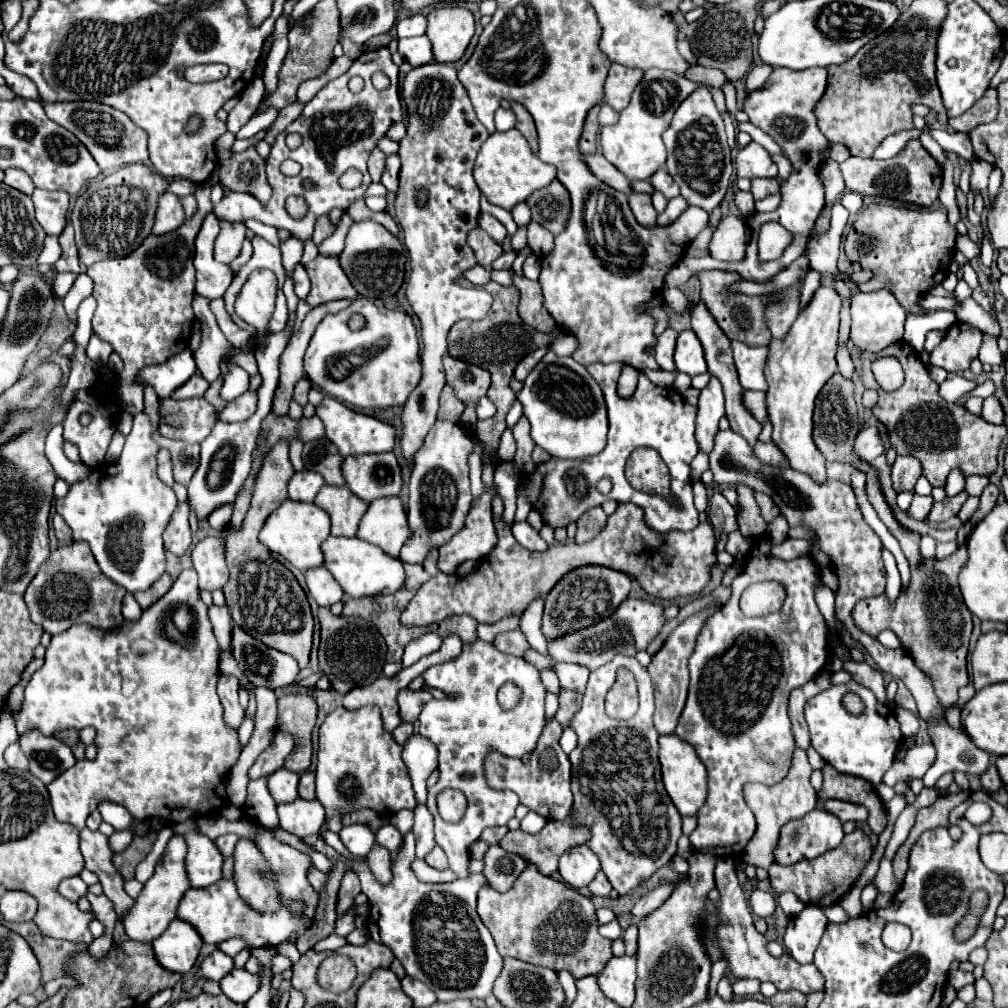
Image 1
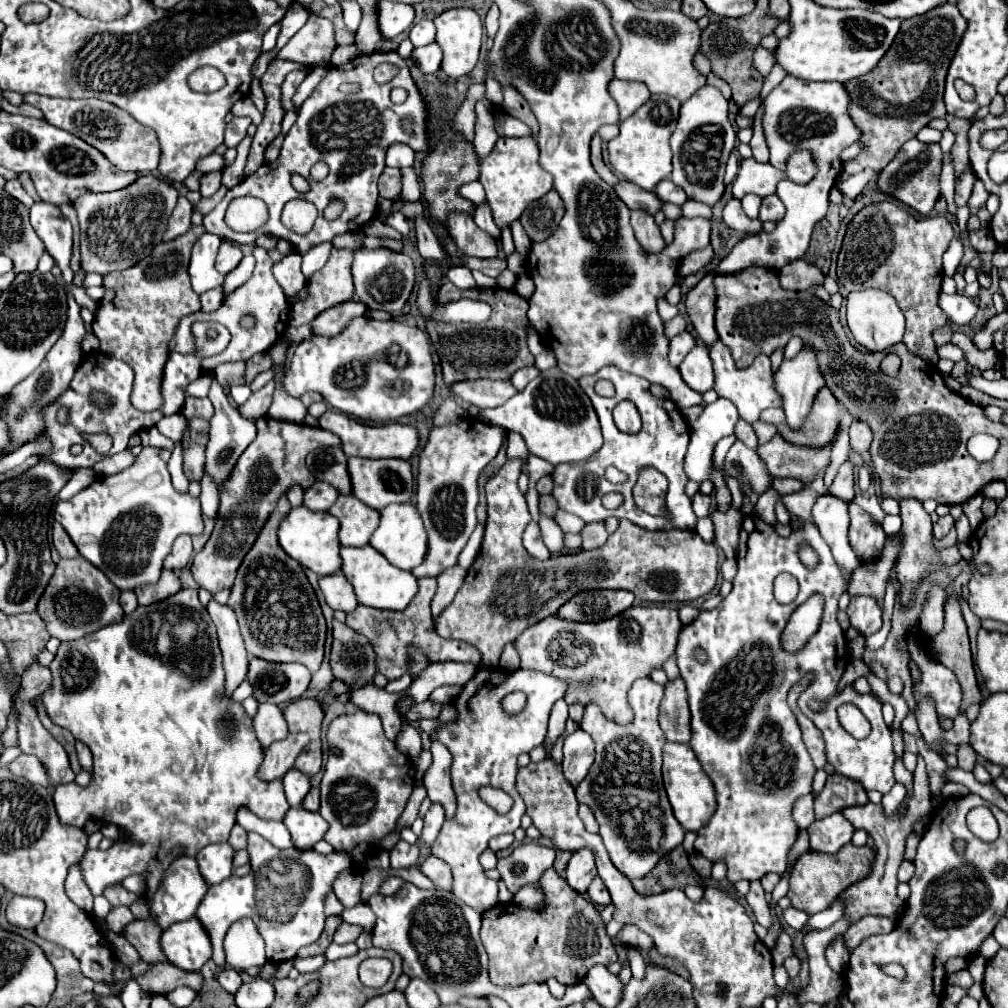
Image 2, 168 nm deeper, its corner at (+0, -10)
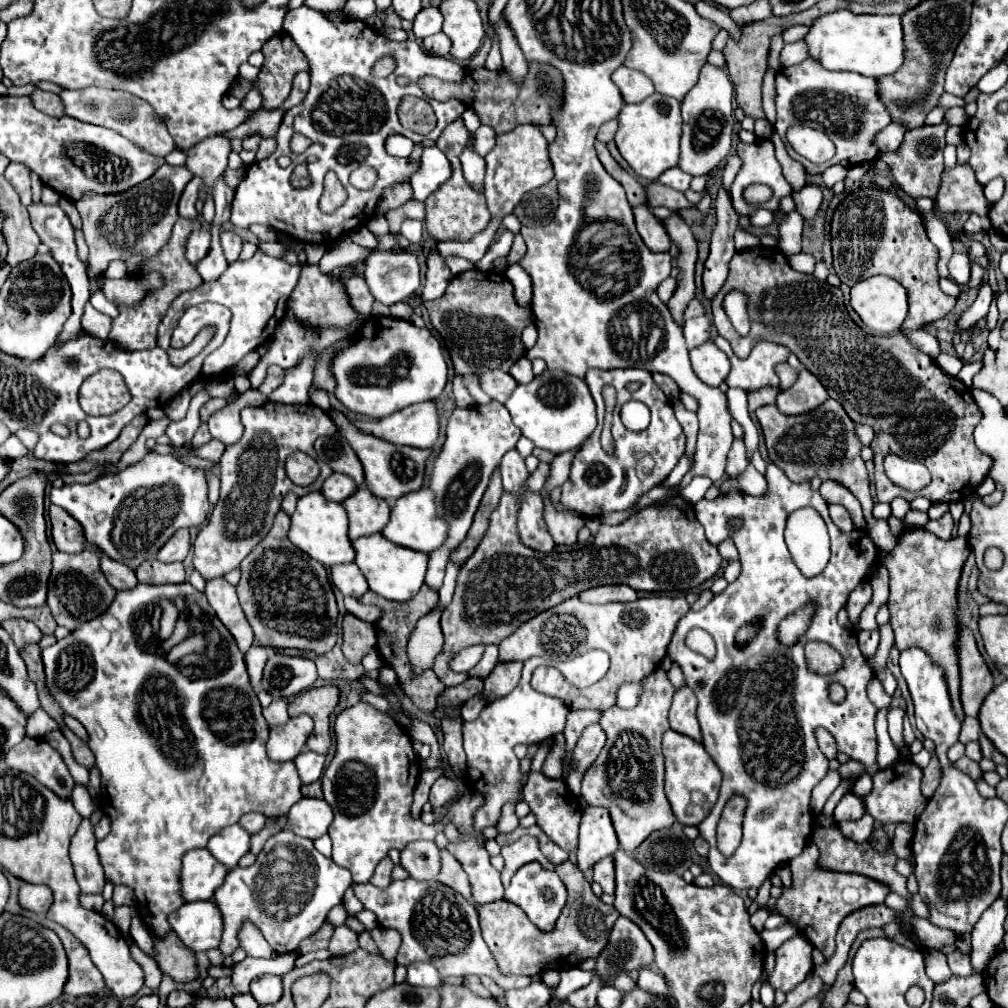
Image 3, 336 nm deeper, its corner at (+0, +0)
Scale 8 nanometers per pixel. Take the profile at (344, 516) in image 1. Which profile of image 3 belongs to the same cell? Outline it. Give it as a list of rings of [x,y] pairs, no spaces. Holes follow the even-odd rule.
[[[360,487],[356,493],[352,493],[352,497],[348,497],[342,505],[350,519],[348,535],[352,541],[364,535],[380,533],[390,517],[388,503],[374,497],[366,487]]]

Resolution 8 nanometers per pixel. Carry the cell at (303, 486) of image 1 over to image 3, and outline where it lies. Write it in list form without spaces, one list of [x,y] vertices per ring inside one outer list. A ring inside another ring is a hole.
[[[332,473],[324,485],[322,485],[322,495],[328,499],[328,501],[334,501],[334,503],[342,503],[346,497],[350,497],[354,491],[358,489],[358,485],[348,477],[348,475],[342,475],[342,473]]]

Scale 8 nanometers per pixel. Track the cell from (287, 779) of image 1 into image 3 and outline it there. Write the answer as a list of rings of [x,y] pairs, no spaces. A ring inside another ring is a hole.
[[[304,751],[294,759],[294,763],[296,763],[298,777],[302,783],[314,783],[316,779],[320,779],[320,775],[324,771],[324,755],[320,755],[320,753]]]

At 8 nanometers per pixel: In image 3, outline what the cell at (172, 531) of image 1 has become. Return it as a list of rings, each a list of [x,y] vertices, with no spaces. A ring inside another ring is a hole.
[[[178,529],[174,537],[160,549],[158,559],[162,563],[174,563],[174,561],[184,561],[184,557],[190,551],[190,533],[188,529]]]

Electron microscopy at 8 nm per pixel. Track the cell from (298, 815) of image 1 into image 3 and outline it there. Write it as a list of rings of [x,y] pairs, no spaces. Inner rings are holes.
[[[302,797],[298,803],[292,805],[292,809],[286,815],[286,829],[312,841],[322,837],[330,823],[332,809],[324,799]]]

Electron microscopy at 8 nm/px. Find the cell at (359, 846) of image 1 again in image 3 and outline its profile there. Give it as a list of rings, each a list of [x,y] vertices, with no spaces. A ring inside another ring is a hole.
[[[282,829],[266,841],[266,847],[260,851],[254,865],[230,869],[224,883],[216,889],[214,901],[224,919],[224,933],[218,949],[222,955],[230,957],[238,947],[236,933],[240,923],[250,919],[260,927],[274,953],[292,953],[302,939],[312,937],[312,933],[322,927],[328,911],[342,903],[348,885],[352,885],[348,869],[336,865],[332,857],[318,853],[310,839],[302,839],[290,829]]]

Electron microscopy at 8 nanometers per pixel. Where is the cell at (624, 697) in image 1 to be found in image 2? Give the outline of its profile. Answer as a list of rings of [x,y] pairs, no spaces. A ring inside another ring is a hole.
[[[654,603],[632,606],[628,611],[600,623],[572,623],[560,619],[558,615],[552,615],[528,627],[528,631],[524,631],[514,641],[514,647],[520,655],[522,669],[544,671],[554,677],[570,677],[572,681],[592,677],[592,689],[572,685],[564,701],[568,705],[596,703],[606,719],[626,725],[632,721],[634,715],[626,699],[628,687],[634,679],[648,677],[654,669],[662,669],[662,665],[674,655],[680,631],[682,623],[678,619],[678,611],[668,604]],[[592,657],[594,661],[598,659],[598,663],[604,665],[586,665],[592,663]]]

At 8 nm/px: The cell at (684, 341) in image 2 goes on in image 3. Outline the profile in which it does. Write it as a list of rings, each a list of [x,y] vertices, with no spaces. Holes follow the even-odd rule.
[[[694,317],[684,321],[684,339],[688,349],[694,349],[710,339],[710,321],[708,317]]]

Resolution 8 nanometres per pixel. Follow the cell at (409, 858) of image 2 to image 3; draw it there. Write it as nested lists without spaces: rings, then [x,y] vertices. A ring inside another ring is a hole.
[[[412,841],[400,851],[400,865],[418,881],[436,879],[440,871],[438,847],[434,841]]]

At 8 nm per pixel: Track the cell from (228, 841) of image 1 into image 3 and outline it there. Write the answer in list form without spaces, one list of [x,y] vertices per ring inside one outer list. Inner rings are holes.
[[[246,813],[240,817],[238,823],[242,829],[246,829],[250,835],[254,835],[264,827],[264,821],[266,821],[266,817],[262,813]]]

